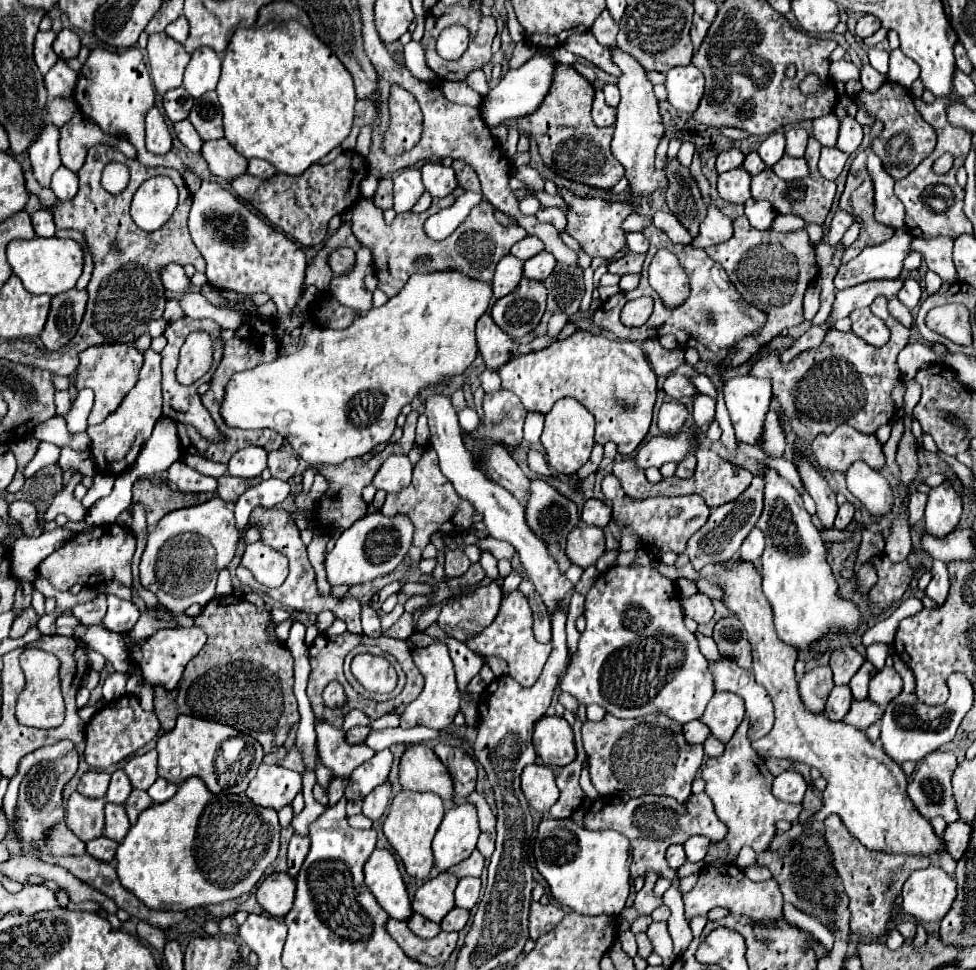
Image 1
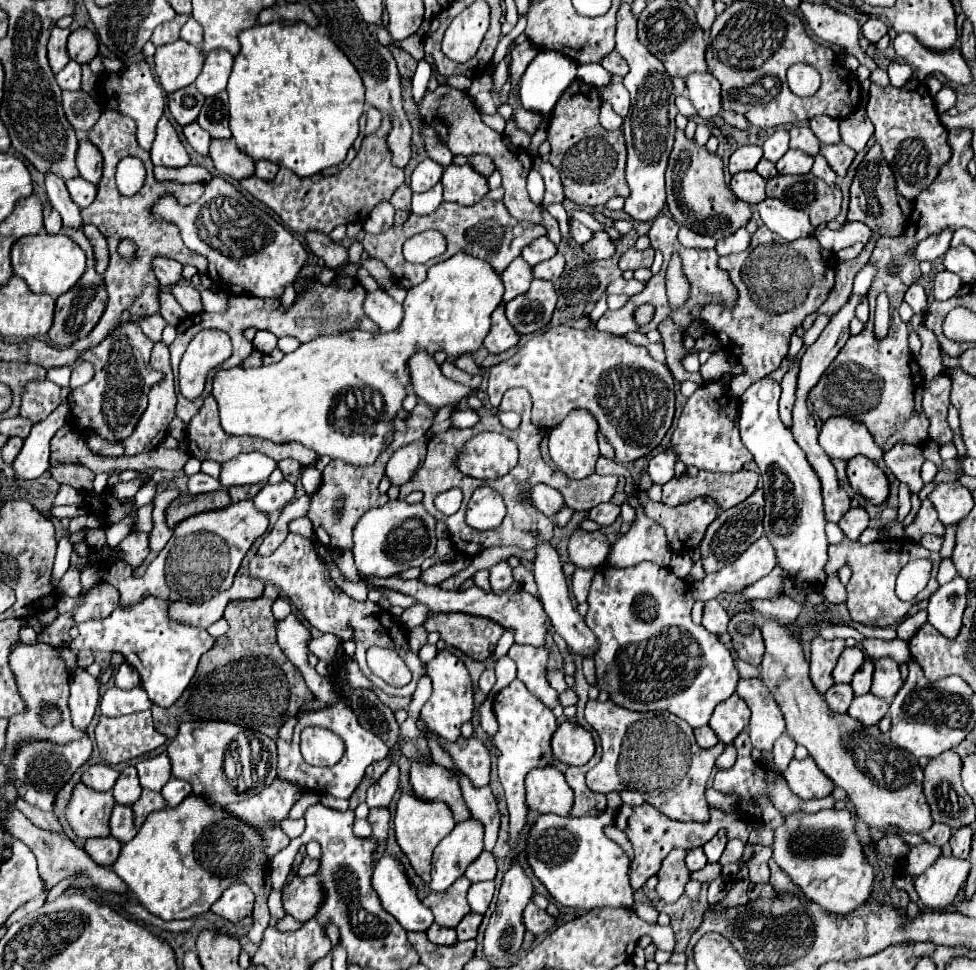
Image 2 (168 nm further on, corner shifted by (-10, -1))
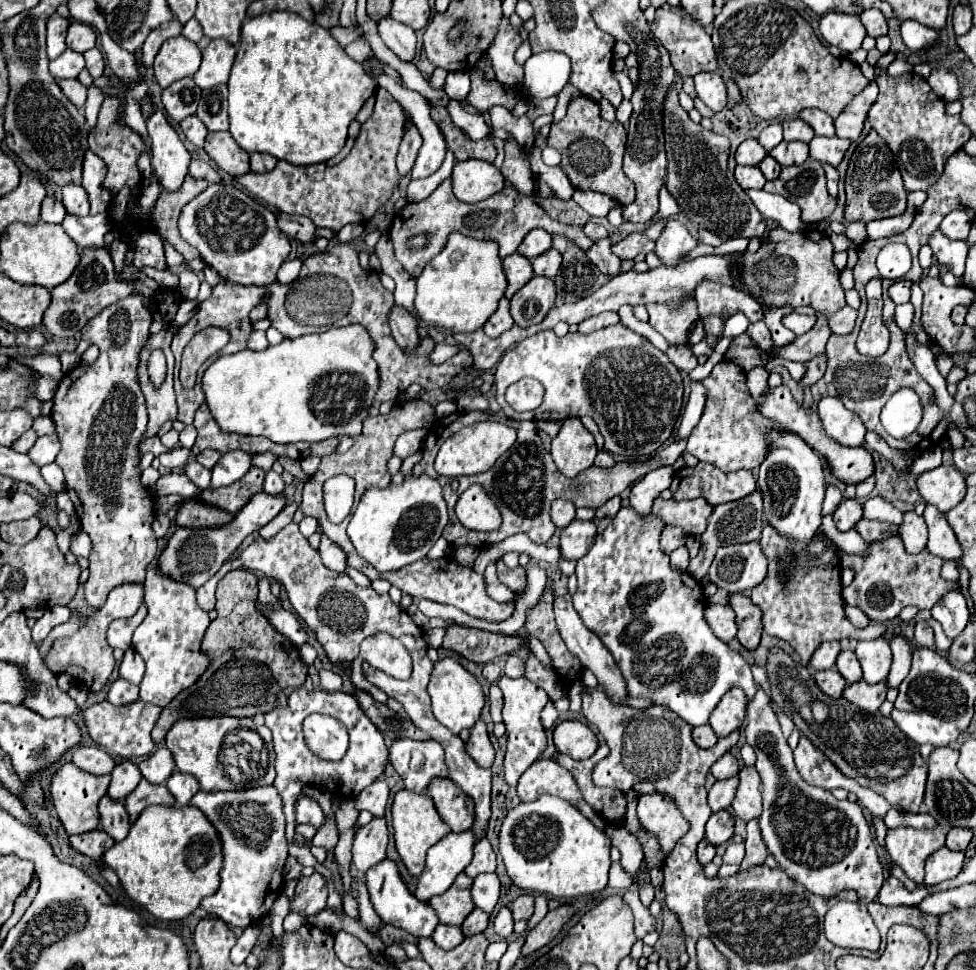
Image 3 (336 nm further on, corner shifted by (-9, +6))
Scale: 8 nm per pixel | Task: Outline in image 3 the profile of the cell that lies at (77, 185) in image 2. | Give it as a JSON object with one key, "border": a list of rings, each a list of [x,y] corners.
{"border":[[[65,185],[63,187],[63,203],[65,209],[73,215],[87,215],[89,213],[89,199],[83,185]]]}

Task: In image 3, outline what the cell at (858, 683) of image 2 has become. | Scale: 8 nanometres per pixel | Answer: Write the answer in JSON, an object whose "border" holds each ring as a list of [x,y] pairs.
{"border":[[[845,649],[839,657],[837,657],[837,669],[839,673],[847,679],[847,683],[855,683],[855,681],[861,681],[863,679],[863,673],[859,669],[859,661],[855,657],[853,651]]]}

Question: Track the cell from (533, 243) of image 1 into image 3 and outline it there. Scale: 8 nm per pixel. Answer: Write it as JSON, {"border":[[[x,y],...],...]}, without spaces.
{"border":[[[533,229],[525,235],[525,239],[517,251],[533,261],[537,255],[545,253],[547,249],[551,249],[551,235],[545,229]]]}

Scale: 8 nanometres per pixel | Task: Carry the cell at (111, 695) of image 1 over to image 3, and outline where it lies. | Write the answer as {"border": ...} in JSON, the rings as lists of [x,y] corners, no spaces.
{"border":[[[127,649],[125,657],[121,661],[121,667],[119,667],[119,677],[125,679],[125,681],[129,681],[129,683],[139,685],[143,673],[145,673],[143,659],[139,657],[139,653],[135,649]]]}

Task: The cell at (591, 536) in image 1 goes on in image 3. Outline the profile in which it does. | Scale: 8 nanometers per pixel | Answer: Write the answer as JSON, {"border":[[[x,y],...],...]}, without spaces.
{"border":[[[573,519],[563,531],[561,531],[561,557],[563,559],[581,559],[597,537],[597,525],[595,521],[577,521]]]}

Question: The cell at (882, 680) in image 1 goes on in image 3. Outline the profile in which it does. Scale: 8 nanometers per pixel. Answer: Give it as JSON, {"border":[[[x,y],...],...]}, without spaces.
{"border":[[[871,639],[871,641],[859,641],[855,649],[861,669],[863,669],[863,679],[871,685],[879,681],[887,681],[891,663],[893,663],[893,653],[887,643],[887,639]]]}

